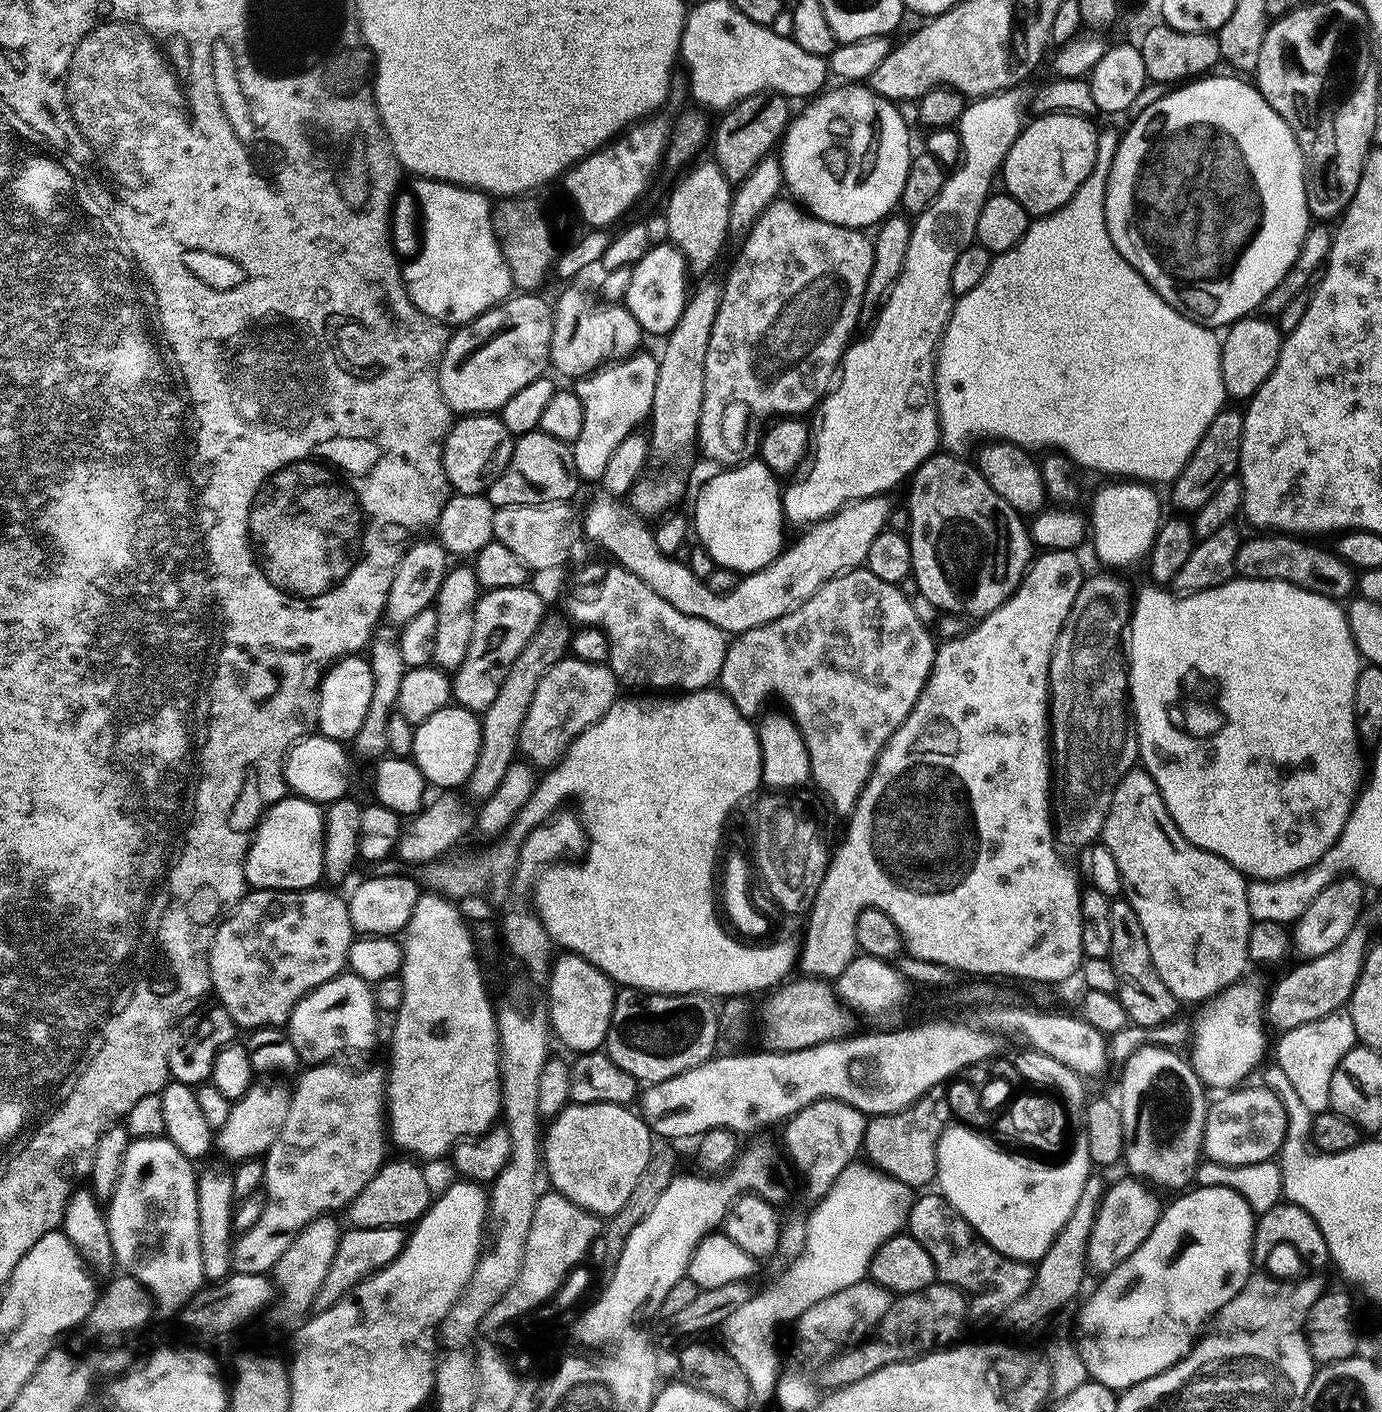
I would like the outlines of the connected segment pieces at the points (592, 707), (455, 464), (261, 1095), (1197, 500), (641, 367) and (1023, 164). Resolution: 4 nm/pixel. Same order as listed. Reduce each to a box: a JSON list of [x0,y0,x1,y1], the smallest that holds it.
[[518,658,622,770],[444,414,516,496],[215,1083,292,1162],[1171,406,1244,514],[574,350,659,481],[1002,112,1102,218]]

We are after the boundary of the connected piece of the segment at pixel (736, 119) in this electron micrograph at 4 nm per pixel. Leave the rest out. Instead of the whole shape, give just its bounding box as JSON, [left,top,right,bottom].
[714,94,794,186]

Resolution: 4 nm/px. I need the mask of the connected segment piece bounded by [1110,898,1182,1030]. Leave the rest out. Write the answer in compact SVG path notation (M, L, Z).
M1116 898L1111 901L1111 933L1113 948L1110 961L1117 974L1117 990L1115 995L1126 1006L1129 1021L1137 1028L1152 1029L1161 1027L1177 1019L1182 1005L1170 994L1166 982L1162 982L1162 974L1154 966L1154 958L1150 955L1150 942L1146 942L1146 930L1142 930L1142 918L1138 918L1138 910L1127 898Z

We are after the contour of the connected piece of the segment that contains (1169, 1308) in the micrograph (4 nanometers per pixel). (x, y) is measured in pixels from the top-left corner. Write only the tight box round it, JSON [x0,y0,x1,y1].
[1090,1187,1258,1390]

